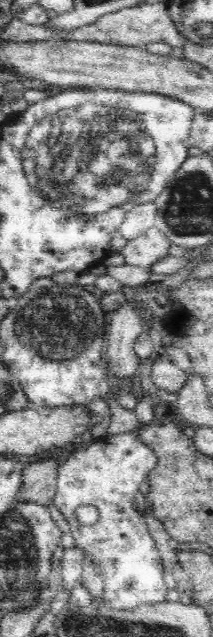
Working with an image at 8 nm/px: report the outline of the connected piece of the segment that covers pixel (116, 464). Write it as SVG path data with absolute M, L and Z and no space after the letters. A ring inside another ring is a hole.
M132 431L97 440L87 449L64 456L58 469L53 504L68 521L75 546L93 559L105 584L99 603L109 609L127 611L167 601L170 589L165 584L159 549L145 517L135 508L135 495L141 483L147 484L155 465L155 452L139 438L139 432ZM81 505L97 508L100 514L97 523L89 526L79 523L75 511Z

